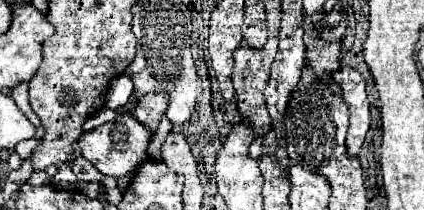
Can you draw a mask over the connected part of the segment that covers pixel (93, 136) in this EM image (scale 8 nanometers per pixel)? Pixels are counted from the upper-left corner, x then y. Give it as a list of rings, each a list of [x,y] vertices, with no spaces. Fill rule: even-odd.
[[[124,114],[124,118],[120,120],[112,120],[106,122],[104,126],[82,134],[80,136],[80,148],[82,148],[82,156],[92,162],[92,166],[112,178],[122,178],[126,174],[130,174],[130,170],[134,170],[134,164],[140,164],[142,158],[146,158],[146,146],[150,140],[150,128],[146,128],[142,122],[138,122],[132,114]]]

